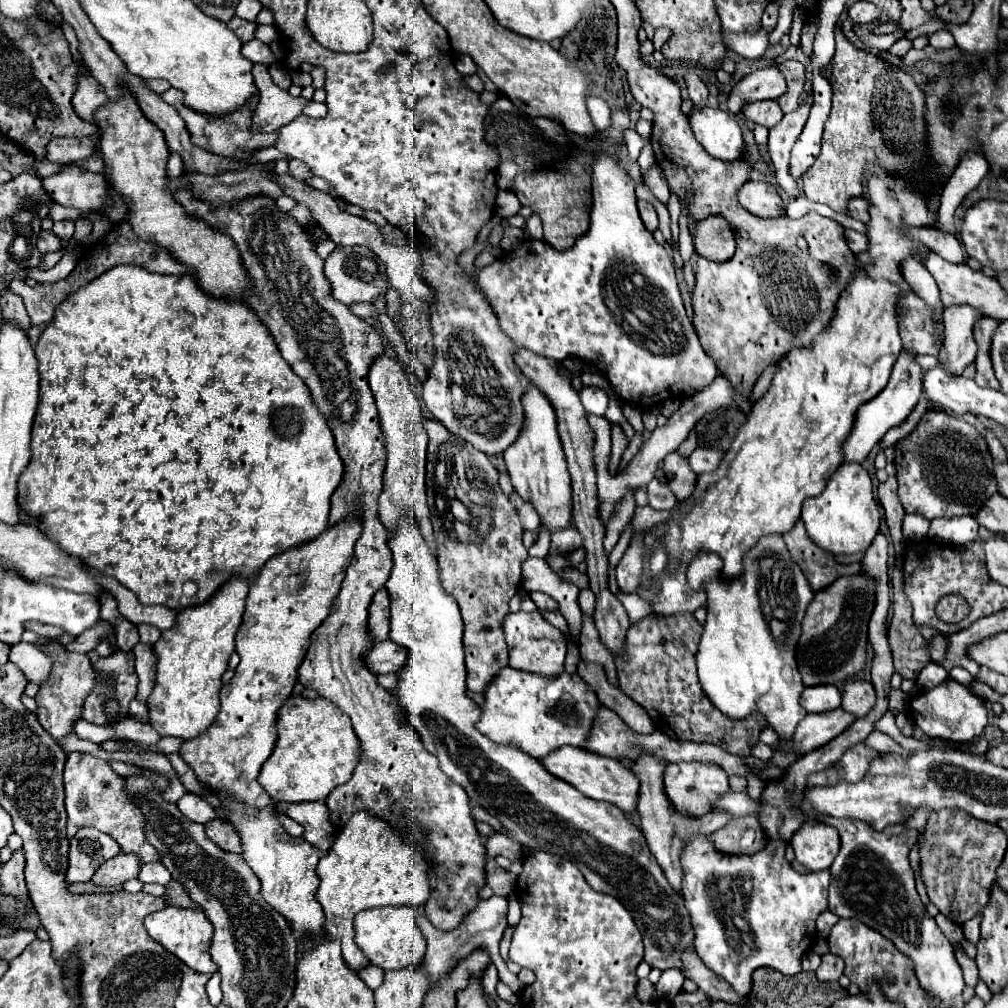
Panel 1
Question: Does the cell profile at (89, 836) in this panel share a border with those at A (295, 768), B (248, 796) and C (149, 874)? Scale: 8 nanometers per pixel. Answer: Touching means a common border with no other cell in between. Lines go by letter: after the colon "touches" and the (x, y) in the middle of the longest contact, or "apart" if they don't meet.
A: apart
B: apart
C: apart

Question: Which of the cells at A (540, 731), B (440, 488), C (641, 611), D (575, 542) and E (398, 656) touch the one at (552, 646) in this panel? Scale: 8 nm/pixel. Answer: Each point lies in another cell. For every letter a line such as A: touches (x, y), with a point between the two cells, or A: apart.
A: touches (534, 673)
B: touches (505, 639)
C: apart
D: apart
E: apart

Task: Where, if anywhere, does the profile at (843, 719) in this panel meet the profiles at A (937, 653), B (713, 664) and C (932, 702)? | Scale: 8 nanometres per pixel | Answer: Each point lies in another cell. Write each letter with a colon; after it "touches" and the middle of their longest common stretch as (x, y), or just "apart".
A: apart
B: touches (795, 729)
C: apart

